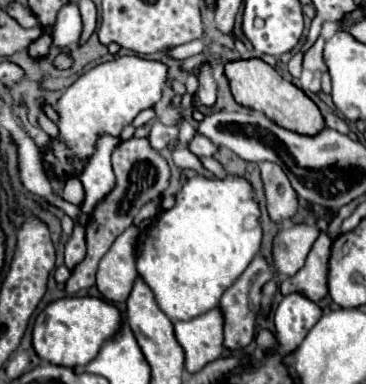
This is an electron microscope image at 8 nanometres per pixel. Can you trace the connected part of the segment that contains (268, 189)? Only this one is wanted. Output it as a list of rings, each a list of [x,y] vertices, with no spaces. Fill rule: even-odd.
[[[262,162],[260,174],[264,182],[264,194],[266,194],[266,206],[268,214],[274,222],[288,220],[296,214],[298,202],[296,192],[290,186],[290,180],[286,178],[284,170],[274,162]]]

